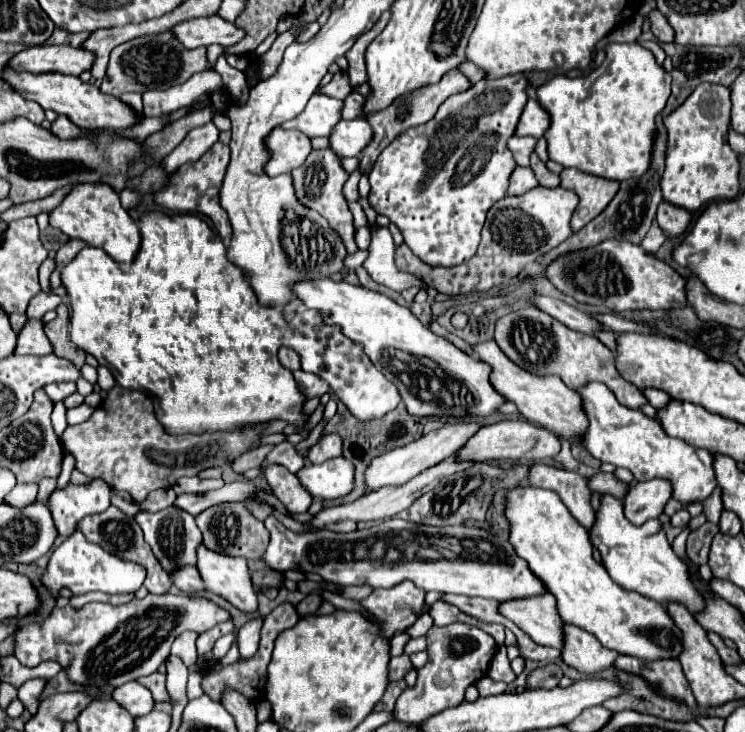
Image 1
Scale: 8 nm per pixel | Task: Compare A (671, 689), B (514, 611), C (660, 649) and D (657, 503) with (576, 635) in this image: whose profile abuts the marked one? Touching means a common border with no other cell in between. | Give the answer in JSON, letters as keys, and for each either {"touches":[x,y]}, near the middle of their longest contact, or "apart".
{"A":{"touches":[614,660]},"B":{"touches":[562,636]},"C":{"touches":[593,635]},"D":"apart"}

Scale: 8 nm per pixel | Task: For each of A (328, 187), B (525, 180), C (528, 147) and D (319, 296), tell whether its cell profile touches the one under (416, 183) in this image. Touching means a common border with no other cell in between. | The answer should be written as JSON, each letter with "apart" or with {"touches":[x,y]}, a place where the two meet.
{"A":"apart","B":{"touches":[509,180]},"C":{"touches":[510,151]},"D":"apart"}

